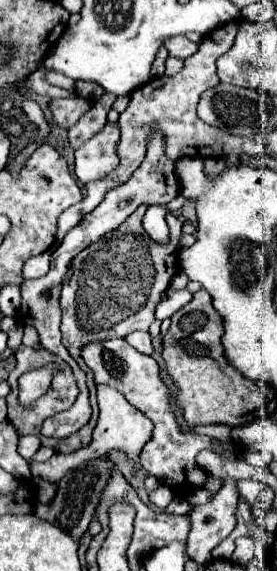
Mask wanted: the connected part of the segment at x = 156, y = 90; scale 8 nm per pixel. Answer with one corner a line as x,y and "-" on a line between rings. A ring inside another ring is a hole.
230,21
226,25
222,25
220,29
214,29
212,33
208,33
202,43
200,49
188,57
184,61
184,69
172,77
154,77
148,83
144,83
140,89
136,89
130,95
130,105
126,107
124,113
120,113
118,125
120,125
120,141
118,141
118,157
120,157
120,165
108,173
108,177
102,177
100,181
90,181
86,183
86,199
82,199
78,205
74,205
74,215
86,215
90,213
104,197
104,193
124,181
128,181
128,177
134,173
134,169
142,163
144,153
146,153
146,137
148,131
158,127
164,137
166,137
166,155
170,159
180,159
180,157
200,157
204,151
204,157
214,155
214,157
226,157
226,155
252,155
252,139
246,137
232,137
228,133
224,133
222,129
210,127
204,121
198,119
196,115
196,105
200,95
218,85
218,77
216,77
216,59
220,57
220,53
226,53
236,37
236,29
238,23

